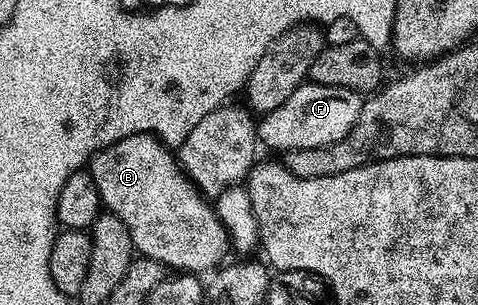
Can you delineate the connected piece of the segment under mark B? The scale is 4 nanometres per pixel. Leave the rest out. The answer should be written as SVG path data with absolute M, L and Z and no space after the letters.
M142 132L121 138L119 144L110 144L91 157L89 171L99 191L100 205L125 222L140 257L156 260L168 269L187 274L204 274L225 260L223 258L229 252L229 241L223 223L214 212L214 207L188 179L176 153L158 136Z

